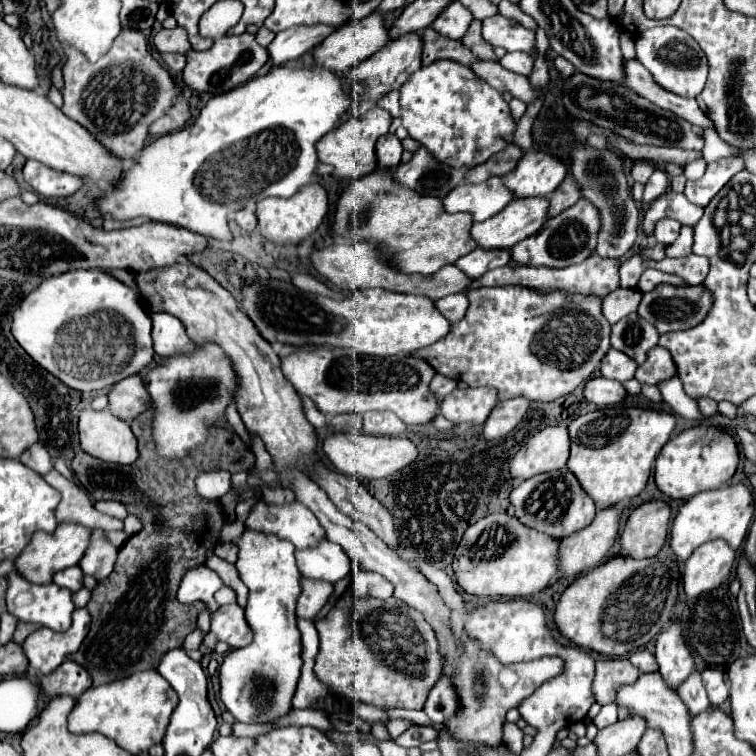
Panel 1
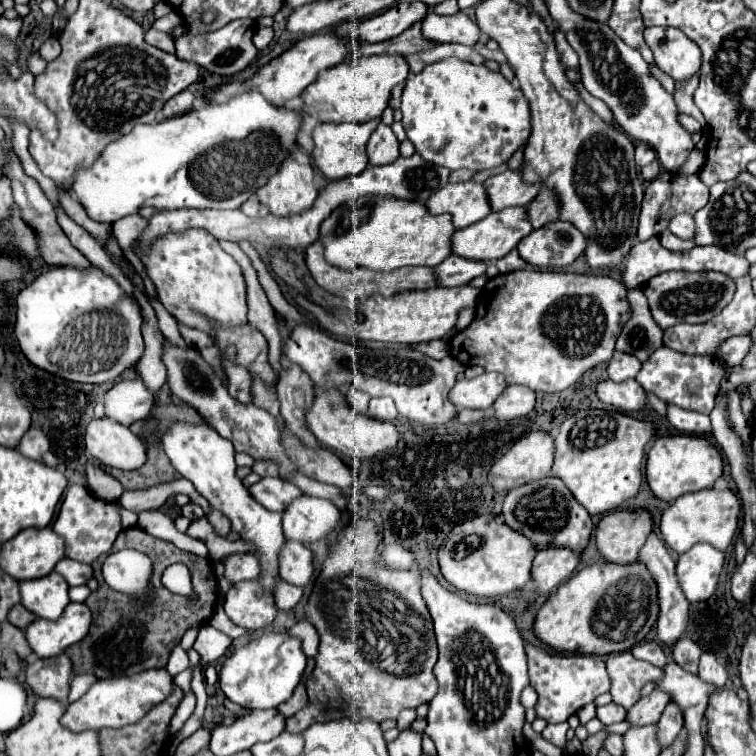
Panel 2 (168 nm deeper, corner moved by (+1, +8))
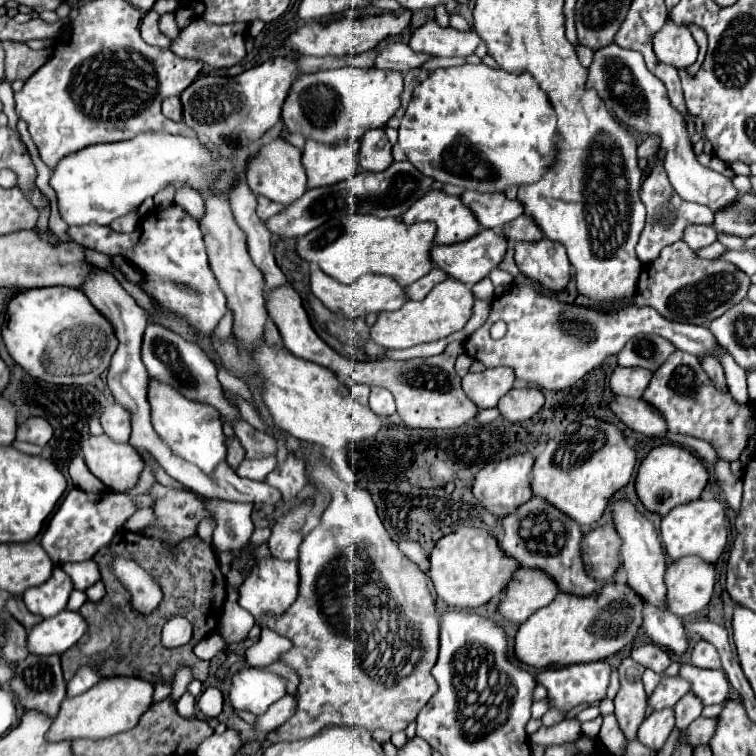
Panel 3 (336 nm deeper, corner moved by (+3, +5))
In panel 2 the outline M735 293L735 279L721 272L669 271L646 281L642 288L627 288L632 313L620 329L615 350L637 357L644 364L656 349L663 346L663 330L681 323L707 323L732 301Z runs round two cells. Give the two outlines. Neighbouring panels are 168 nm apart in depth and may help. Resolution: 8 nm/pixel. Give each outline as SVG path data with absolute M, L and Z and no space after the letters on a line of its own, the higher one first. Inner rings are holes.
M679 272L660 273L642 286L647 297L652 318L662 330L681 323L707 323L732 301L736 293L733 277L721 272Z
M627 288L627 298L632 308L631 318L620 329L615 350L637 357L644 364L656 349L663 346L663 330L652 318L641 288Z

